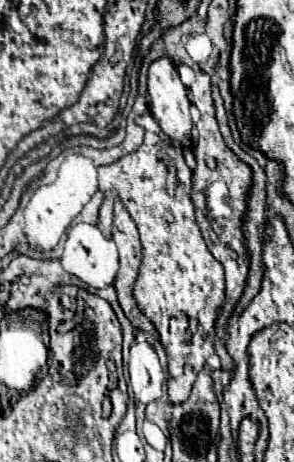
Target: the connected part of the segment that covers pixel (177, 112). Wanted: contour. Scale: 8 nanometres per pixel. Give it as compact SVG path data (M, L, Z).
M162 56L154 60L148 68L148 94L150 94L150 110L156 116L162 132L170 138L174 144L184 144L192 136L192 118L190 118L190 100L188 100L188 90L182 84L176 64L168 58Z

